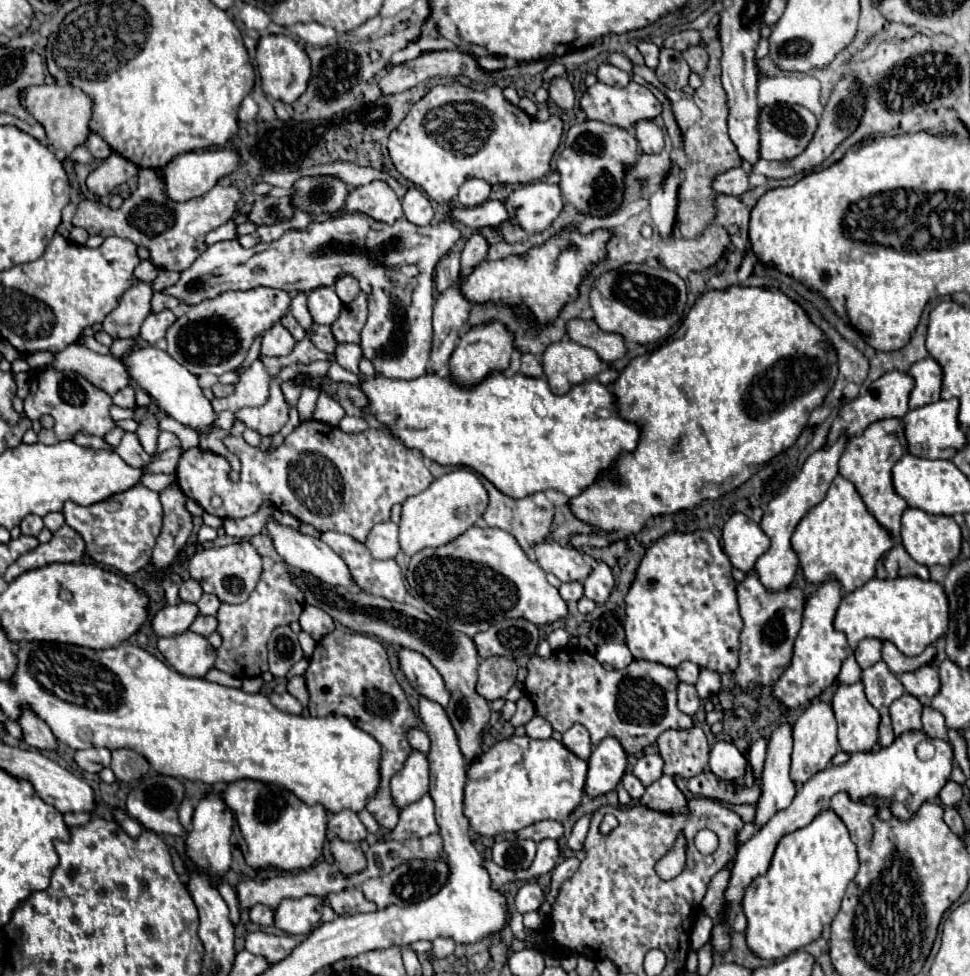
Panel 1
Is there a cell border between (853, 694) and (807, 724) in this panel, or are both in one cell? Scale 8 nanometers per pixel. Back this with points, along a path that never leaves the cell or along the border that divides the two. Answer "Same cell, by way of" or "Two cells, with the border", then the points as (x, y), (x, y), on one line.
Two cells, with the border (830, 700), (837, 721), (838, 741), (841, 750)

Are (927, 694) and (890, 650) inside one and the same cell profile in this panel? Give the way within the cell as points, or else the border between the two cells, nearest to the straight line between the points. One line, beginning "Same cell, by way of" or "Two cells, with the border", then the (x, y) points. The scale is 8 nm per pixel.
Two cells, with the border (899, 677), (901, 676), (901, 674), (905, 674), (905, 672), (915, 672), (915, 670), (918, 670), (923, 666), (932, 664)

